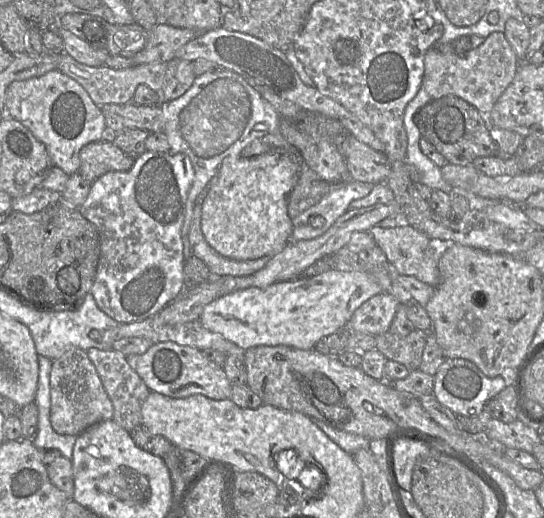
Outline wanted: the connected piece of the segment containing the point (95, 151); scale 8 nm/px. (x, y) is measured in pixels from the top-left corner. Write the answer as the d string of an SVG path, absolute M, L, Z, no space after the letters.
M99 140L84 145L79 152L79 173L89 183L109 171L127 171L135 160L113 142Z

